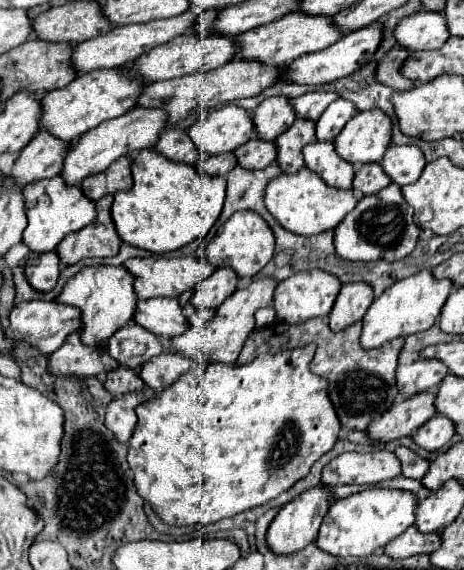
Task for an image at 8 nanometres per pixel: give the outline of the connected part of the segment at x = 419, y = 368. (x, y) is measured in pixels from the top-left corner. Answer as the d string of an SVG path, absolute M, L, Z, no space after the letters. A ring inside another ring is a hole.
M419 359L397 369L397 389L401 395L413 397L423 391L433 391L445 375L447 367L437 363L437 359Z

